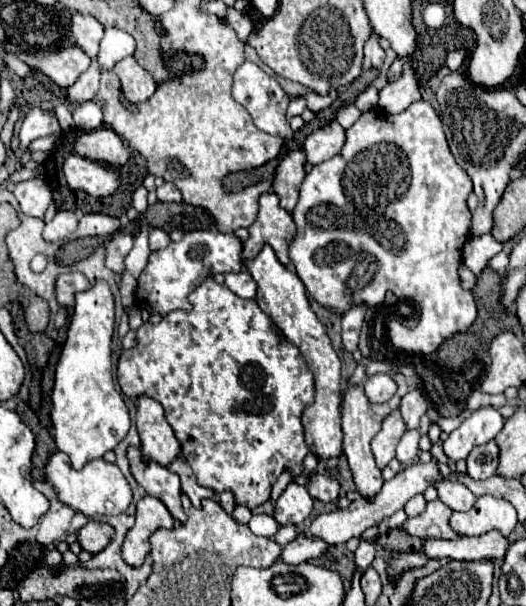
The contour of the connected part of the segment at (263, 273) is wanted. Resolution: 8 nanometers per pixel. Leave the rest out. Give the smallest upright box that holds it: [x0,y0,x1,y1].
[245,245,343,459]

